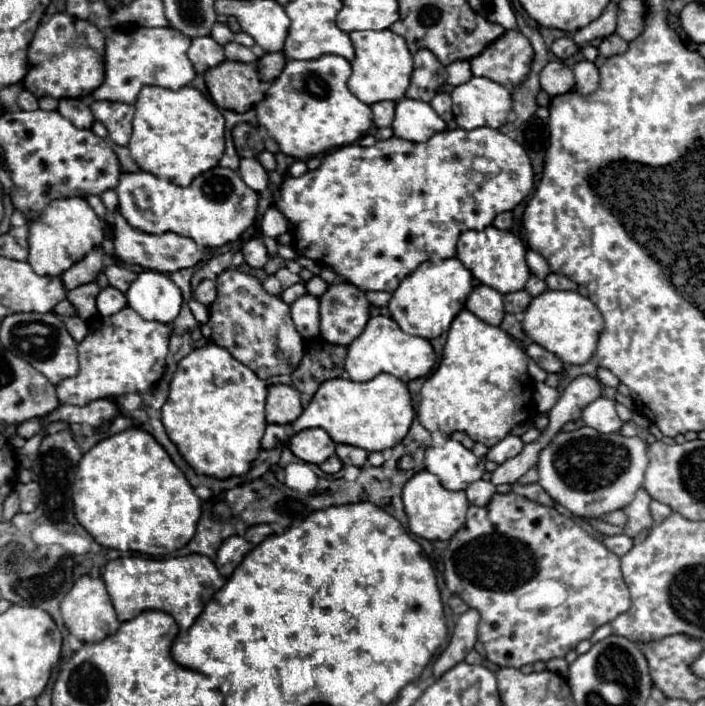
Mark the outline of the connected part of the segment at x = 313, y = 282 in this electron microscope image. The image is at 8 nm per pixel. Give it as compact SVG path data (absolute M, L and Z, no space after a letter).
M312 277L308 283L306 283L306 291L310 293L310 295L314 295L314 297L320 297L324 291L326 291L326 281L322 281L320 277Z

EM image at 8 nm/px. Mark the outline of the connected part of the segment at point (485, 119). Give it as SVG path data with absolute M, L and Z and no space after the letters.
M472 77L468 83L462 83L458 87L454 87L452 91L452 111L456 117L458 127L462 129L478 129L478 127L492 127L492 129L500 129L504 123L508 123L508 113L512 111L512 99L510 99L510 91L488 79L488 77Z

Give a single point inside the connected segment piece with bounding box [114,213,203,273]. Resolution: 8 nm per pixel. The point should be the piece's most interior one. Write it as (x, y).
(166, 253)

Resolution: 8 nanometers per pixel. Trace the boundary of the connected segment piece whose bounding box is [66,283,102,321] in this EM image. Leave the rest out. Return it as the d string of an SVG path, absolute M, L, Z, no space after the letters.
M86 283L82 287L76 287L74 291L68 291L66 299L72 305L76 305L78 317L82 317L84 321L88 321L96 315L96 297L98 297L100 289L102 287L98 283Z

